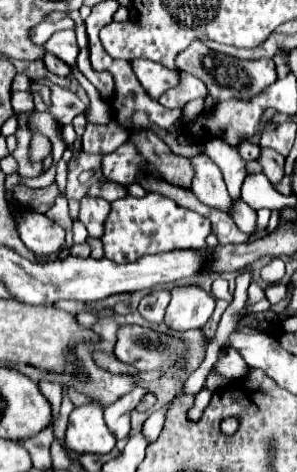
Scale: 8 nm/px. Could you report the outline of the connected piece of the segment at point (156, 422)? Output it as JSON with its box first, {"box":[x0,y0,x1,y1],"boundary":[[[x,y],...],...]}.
{"box":[143,405,169,443],"boundary":[[[169,405],[161,407],[159,411],[155,411],[155,413],[145,421],[145,425],[143,425],[143,433],[147,435],[149,443],[153,443],[153,441],[155,441],[155,431],[161,431],[161,429],[163,429],[163,421],[165,421],[167,409],[169,409]]]}

